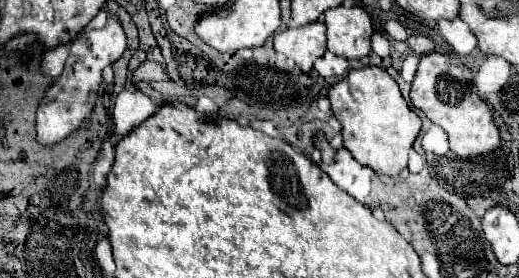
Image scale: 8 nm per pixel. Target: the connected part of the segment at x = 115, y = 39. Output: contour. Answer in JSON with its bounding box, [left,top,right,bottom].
[37,16,127,146]

